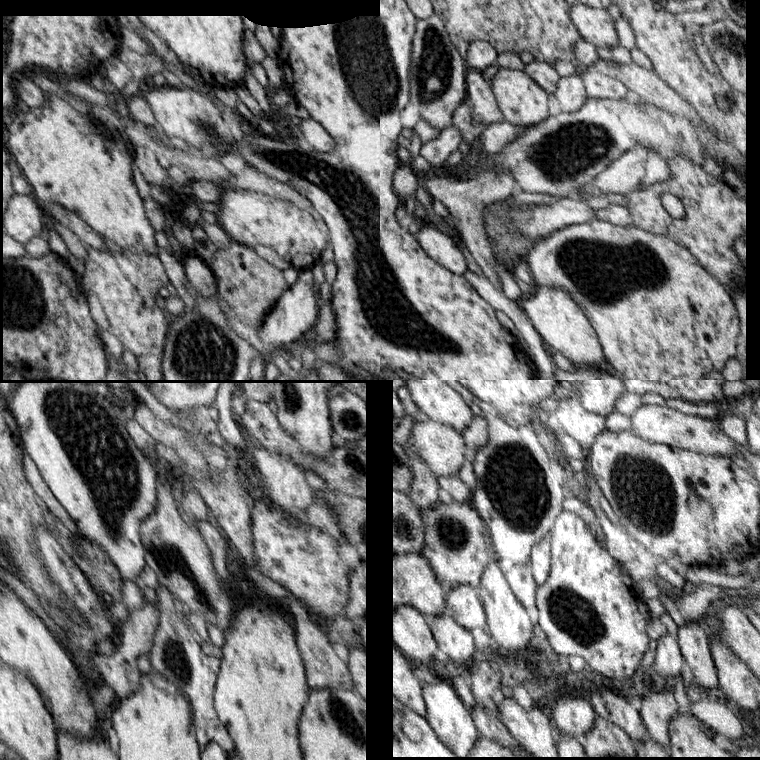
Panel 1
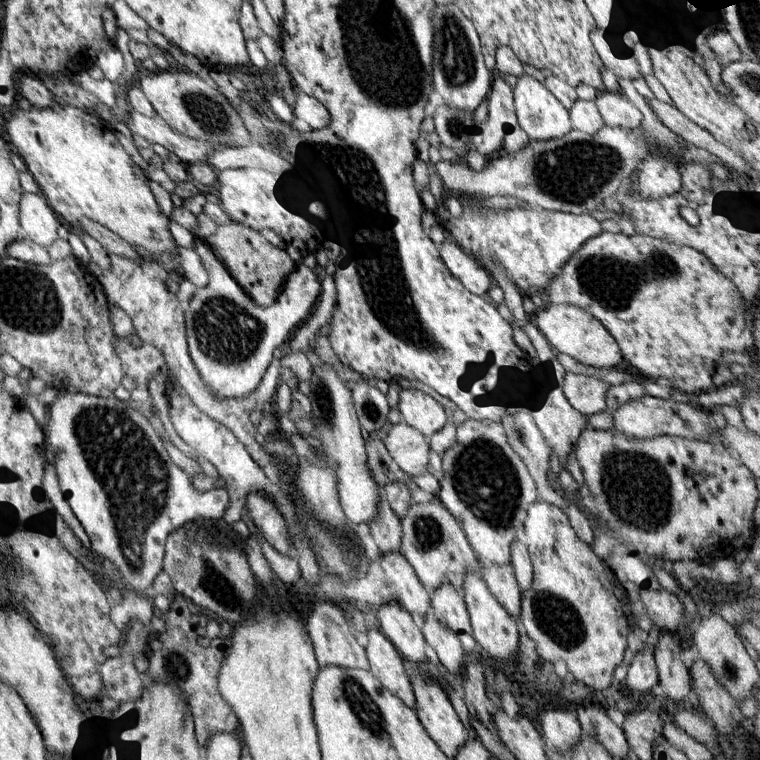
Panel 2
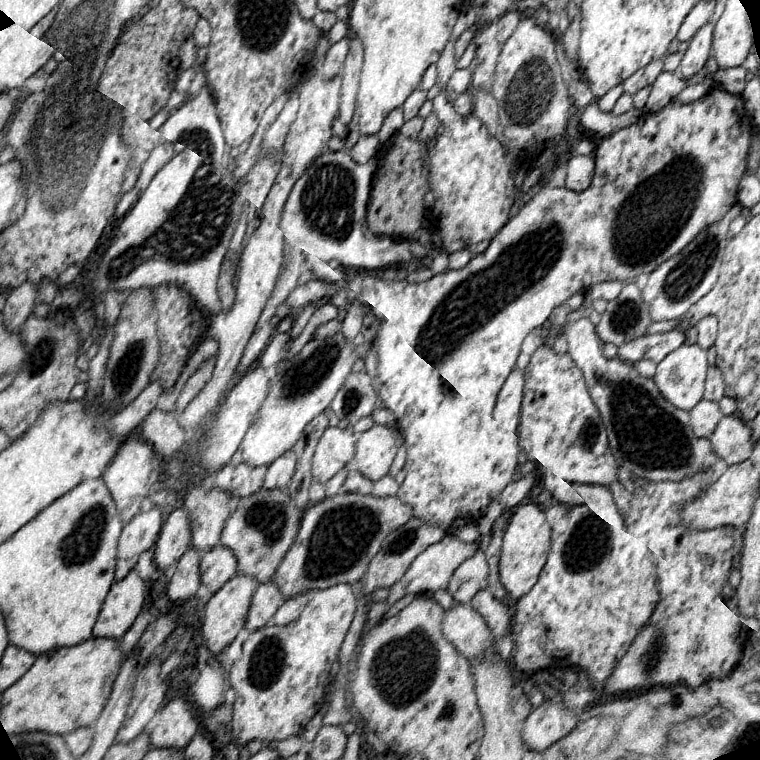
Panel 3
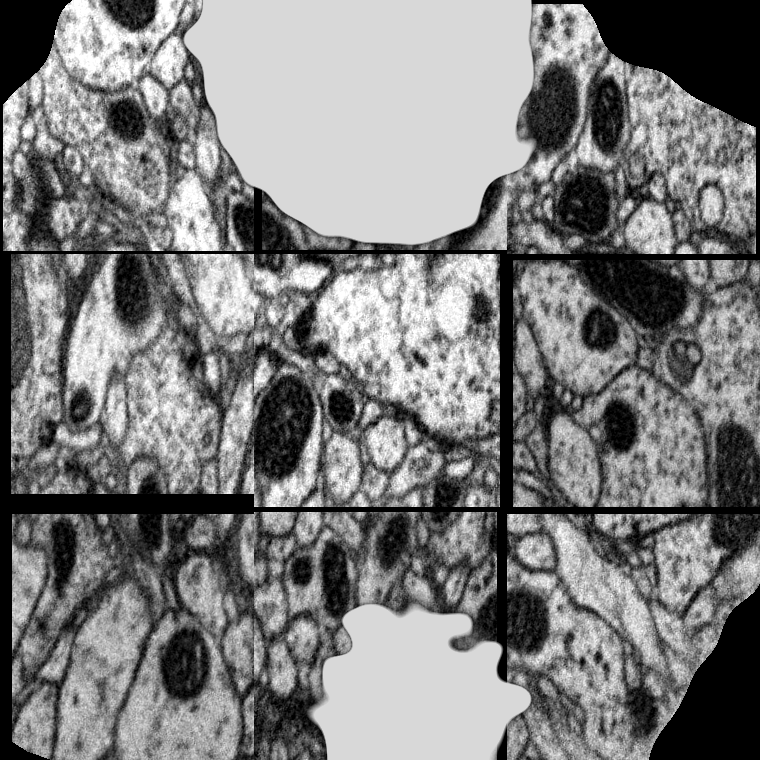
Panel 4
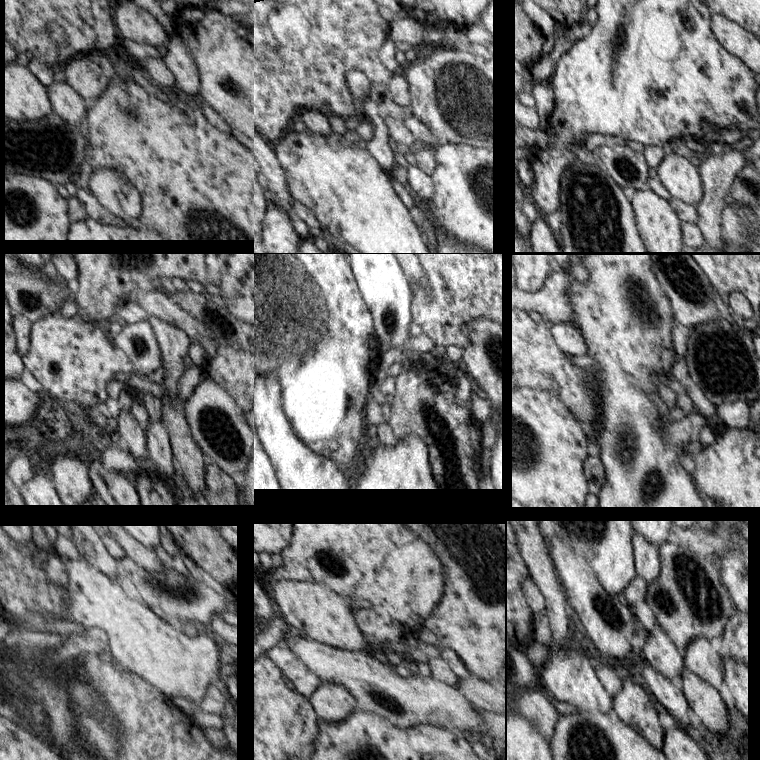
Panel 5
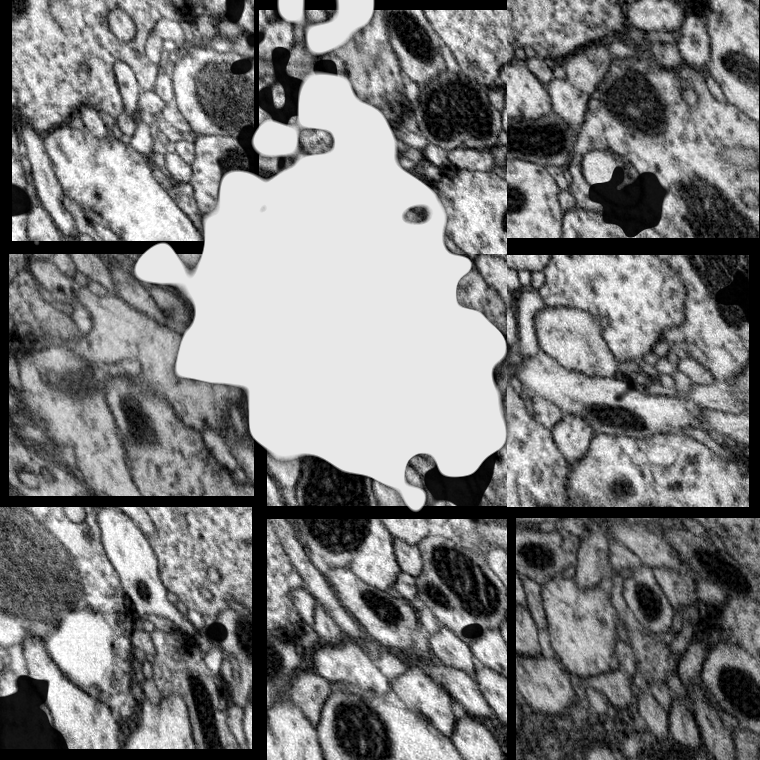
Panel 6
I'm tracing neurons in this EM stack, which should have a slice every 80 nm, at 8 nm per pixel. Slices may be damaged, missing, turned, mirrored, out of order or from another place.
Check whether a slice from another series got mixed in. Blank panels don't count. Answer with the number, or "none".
none

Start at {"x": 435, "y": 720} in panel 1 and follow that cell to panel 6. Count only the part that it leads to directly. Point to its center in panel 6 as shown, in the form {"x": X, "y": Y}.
{"x": 484, "y": 756}

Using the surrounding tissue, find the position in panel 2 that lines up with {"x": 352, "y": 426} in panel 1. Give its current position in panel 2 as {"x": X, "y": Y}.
{"x": 373, "y": 418}

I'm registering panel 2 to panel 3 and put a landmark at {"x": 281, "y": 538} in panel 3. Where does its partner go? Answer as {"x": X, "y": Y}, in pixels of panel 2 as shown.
{"x": 457, "y": 538}

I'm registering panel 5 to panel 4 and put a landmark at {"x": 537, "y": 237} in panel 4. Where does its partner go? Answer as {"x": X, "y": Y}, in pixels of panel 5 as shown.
{"x": 706, "y": 431}

